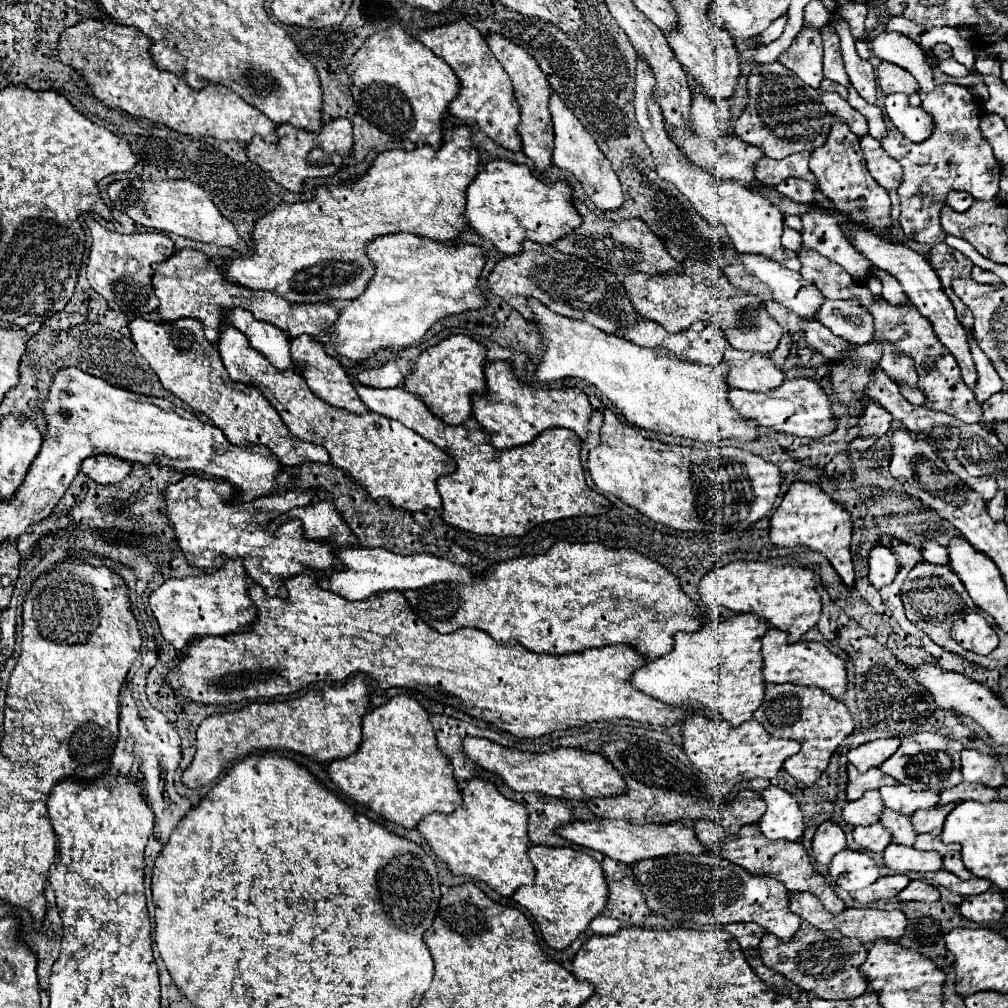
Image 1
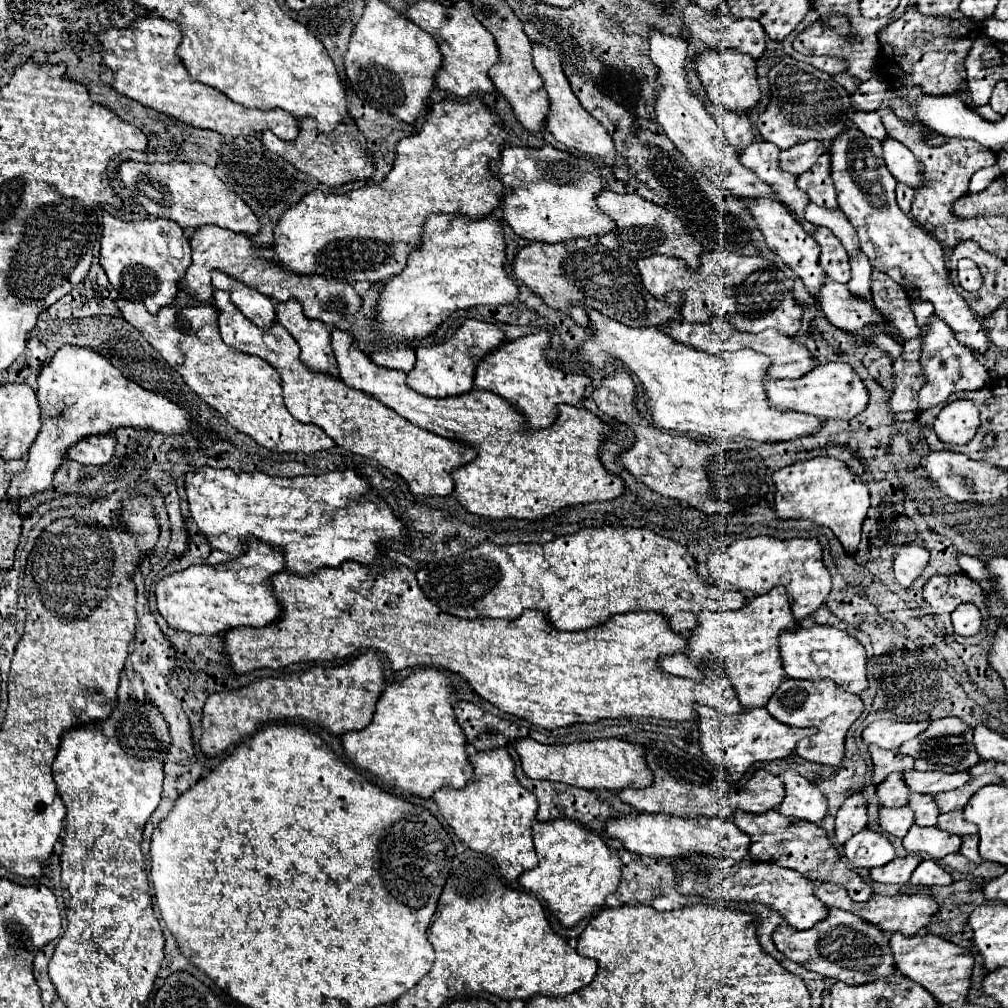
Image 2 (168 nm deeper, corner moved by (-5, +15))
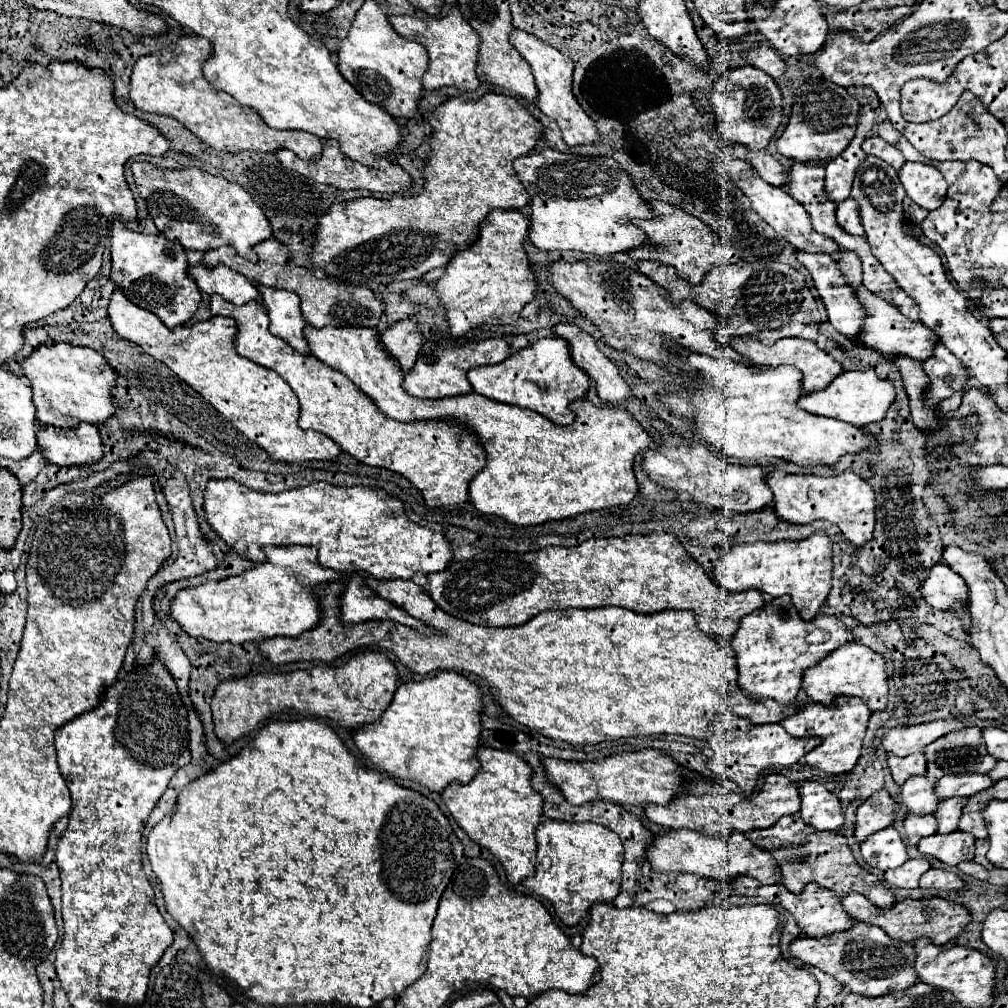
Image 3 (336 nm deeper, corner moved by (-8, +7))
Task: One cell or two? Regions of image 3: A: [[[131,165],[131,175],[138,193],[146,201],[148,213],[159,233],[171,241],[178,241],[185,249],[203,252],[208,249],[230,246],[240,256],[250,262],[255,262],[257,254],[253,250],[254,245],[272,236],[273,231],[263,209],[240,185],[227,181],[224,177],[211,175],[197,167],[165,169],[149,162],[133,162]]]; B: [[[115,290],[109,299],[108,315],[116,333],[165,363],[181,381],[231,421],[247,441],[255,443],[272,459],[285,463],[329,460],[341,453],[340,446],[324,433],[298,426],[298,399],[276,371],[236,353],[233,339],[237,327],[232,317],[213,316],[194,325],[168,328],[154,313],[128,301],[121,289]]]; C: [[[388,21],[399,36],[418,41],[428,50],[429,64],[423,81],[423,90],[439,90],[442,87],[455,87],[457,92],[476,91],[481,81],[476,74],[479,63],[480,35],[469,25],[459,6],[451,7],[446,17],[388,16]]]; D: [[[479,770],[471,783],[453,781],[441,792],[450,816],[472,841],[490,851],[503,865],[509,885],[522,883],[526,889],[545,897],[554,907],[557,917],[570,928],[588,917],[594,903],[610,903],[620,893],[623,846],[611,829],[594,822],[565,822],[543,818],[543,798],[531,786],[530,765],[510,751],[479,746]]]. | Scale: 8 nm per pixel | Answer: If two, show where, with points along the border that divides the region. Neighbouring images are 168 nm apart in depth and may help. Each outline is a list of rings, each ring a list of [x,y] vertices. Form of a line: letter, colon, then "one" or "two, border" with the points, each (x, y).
A: one
B: one
C: one
D: two, border (543, 818), (534, 829), (536, 840), (534, 872), (521, 882)

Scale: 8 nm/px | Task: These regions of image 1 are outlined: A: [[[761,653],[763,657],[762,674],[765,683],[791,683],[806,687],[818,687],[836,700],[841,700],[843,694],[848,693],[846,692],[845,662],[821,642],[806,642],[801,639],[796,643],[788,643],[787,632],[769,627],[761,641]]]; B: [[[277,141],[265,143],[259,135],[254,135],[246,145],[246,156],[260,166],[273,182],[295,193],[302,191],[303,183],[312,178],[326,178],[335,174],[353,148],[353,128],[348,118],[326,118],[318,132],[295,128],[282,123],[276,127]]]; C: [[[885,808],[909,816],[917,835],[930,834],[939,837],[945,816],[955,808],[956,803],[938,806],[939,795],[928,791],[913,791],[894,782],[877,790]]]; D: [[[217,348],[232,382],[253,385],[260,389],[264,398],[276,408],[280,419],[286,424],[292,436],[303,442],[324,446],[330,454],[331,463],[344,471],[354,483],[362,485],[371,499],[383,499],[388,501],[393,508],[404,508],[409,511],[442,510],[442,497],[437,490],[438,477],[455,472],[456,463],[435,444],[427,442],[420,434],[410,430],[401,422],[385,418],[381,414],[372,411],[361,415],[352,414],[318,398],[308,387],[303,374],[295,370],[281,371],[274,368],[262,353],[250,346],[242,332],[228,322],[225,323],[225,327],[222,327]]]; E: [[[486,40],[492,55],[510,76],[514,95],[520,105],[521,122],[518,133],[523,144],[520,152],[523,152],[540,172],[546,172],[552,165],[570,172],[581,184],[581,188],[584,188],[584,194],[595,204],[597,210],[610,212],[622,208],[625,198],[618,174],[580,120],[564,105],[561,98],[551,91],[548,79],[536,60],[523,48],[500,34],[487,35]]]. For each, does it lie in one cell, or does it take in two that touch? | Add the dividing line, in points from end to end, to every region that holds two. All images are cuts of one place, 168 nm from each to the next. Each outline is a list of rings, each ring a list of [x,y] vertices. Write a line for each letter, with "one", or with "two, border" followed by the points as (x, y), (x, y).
A: one
B: one
C: two, border (936, 805), (917, 809), (908, 815)
D: one
E: two, border (552, 92), (549, 97), (548, 109), (553, 130), (553, 150), (551, 154), (553, 164)

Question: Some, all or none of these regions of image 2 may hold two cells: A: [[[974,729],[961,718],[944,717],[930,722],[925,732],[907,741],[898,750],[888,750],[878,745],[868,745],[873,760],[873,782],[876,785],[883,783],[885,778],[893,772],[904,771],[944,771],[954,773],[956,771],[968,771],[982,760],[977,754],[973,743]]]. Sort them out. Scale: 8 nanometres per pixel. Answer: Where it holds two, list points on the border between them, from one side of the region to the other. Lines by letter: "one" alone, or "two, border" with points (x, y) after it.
A: two, border (897, 750), (901, 753), (909, 754), (913, 758), (913, 769)

